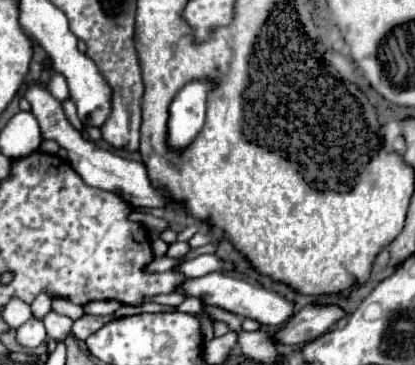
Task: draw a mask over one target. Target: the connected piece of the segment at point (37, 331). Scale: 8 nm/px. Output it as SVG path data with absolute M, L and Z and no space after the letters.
M30 318L26 324L22 324L16 330L16 342L24 348L36 348L42 342L46 342L46 338L48 338L48 334L46 334L44 322L34 320L34 318Z

